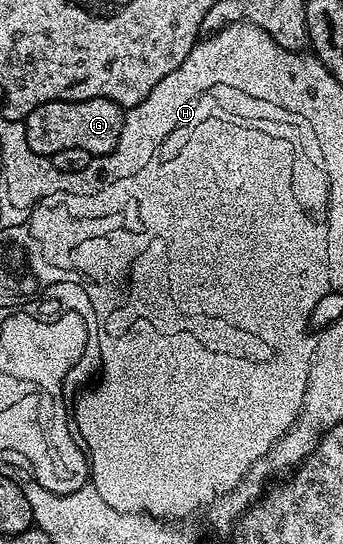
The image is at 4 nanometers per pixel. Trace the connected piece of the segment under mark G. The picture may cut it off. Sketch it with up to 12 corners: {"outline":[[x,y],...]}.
{"outline":[[108,99],[53,101],[22,124],[29,149],[107,155],[124,108]]}

